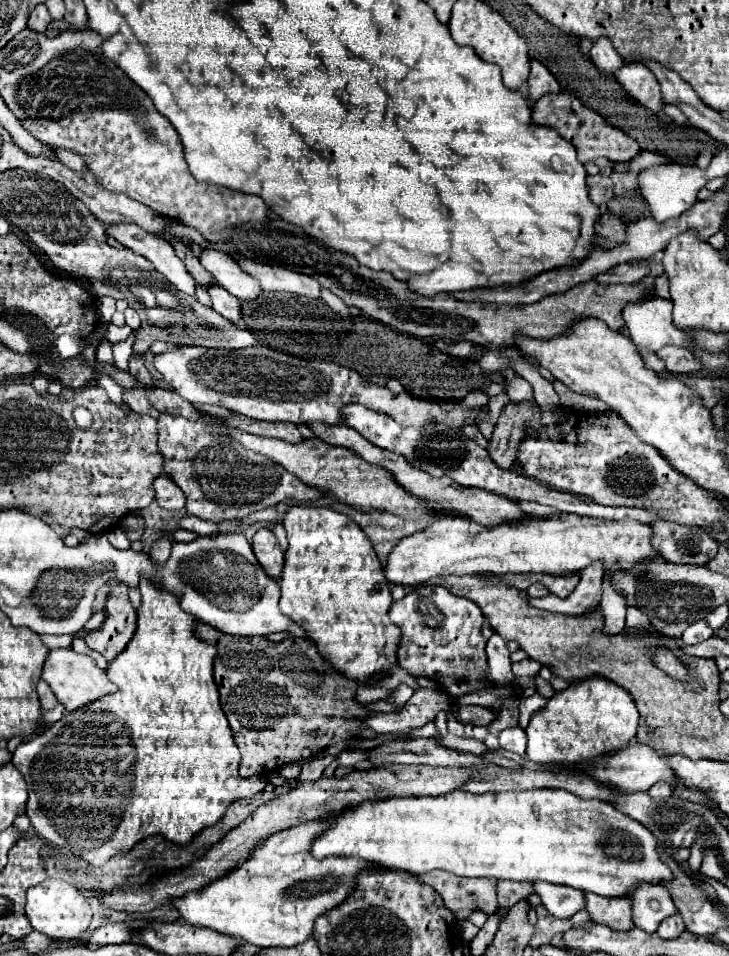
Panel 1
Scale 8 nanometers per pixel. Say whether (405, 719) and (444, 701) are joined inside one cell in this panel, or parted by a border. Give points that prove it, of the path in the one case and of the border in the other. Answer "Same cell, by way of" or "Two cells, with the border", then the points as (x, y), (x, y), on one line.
Same cell, by way of (409, 721)

